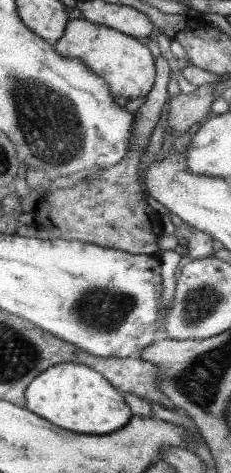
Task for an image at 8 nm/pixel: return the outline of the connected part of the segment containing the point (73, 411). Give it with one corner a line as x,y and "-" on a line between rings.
59,363
48,367
25,389
26,408
43,419
69,431
84,434
110,434
133,417
124,397
92,367
80,363

